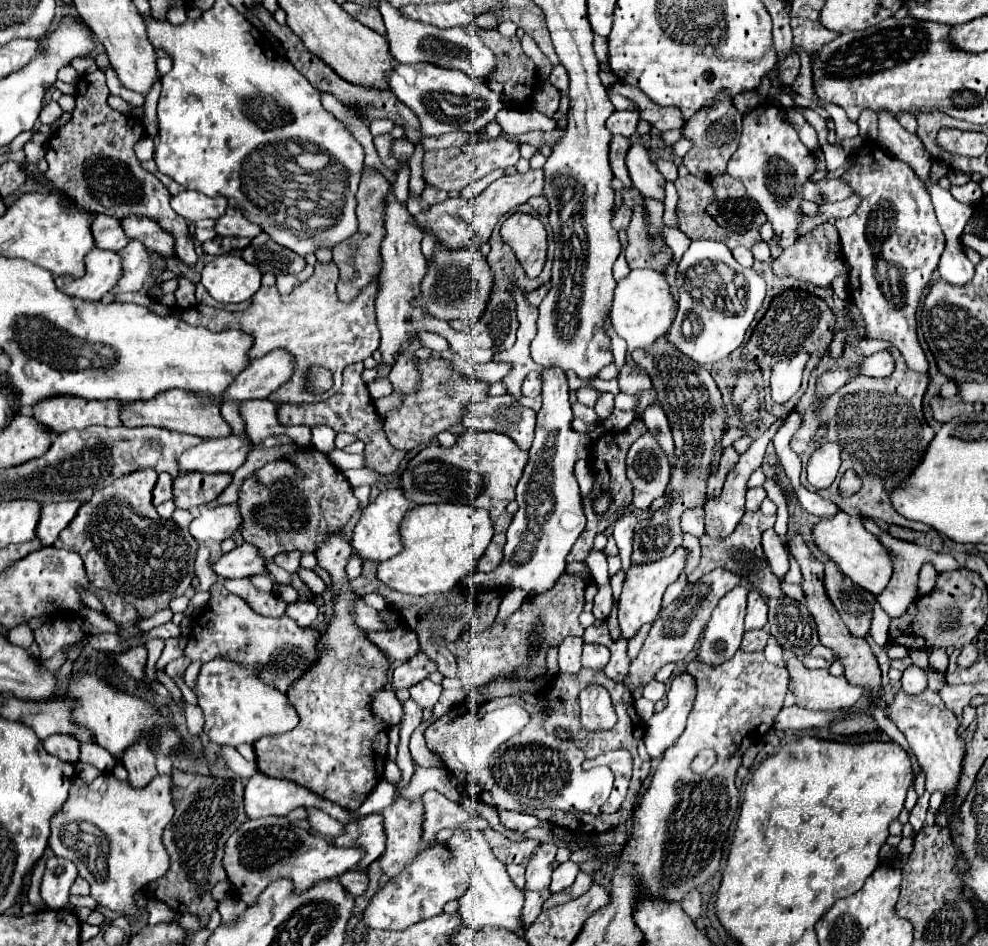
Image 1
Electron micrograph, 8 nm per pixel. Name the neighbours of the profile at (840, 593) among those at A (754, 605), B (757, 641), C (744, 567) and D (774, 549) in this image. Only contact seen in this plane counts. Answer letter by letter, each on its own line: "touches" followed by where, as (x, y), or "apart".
A: apart
B: apart
C: apart
D: apart

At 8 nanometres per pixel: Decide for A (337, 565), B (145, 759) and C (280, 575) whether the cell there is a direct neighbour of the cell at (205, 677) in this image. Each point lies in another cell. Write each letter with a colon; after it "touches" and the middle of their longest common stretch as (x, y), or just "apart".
A: touches (284, 732)
B: apart
C: apart

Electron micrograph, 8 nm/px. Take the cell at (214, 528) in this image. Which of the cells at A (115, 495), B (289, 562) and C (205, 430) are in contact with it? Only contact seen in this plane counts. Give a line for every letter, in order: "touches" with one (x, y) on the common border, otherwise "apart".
A: touches (192, 536)
B: apart
C: apart

